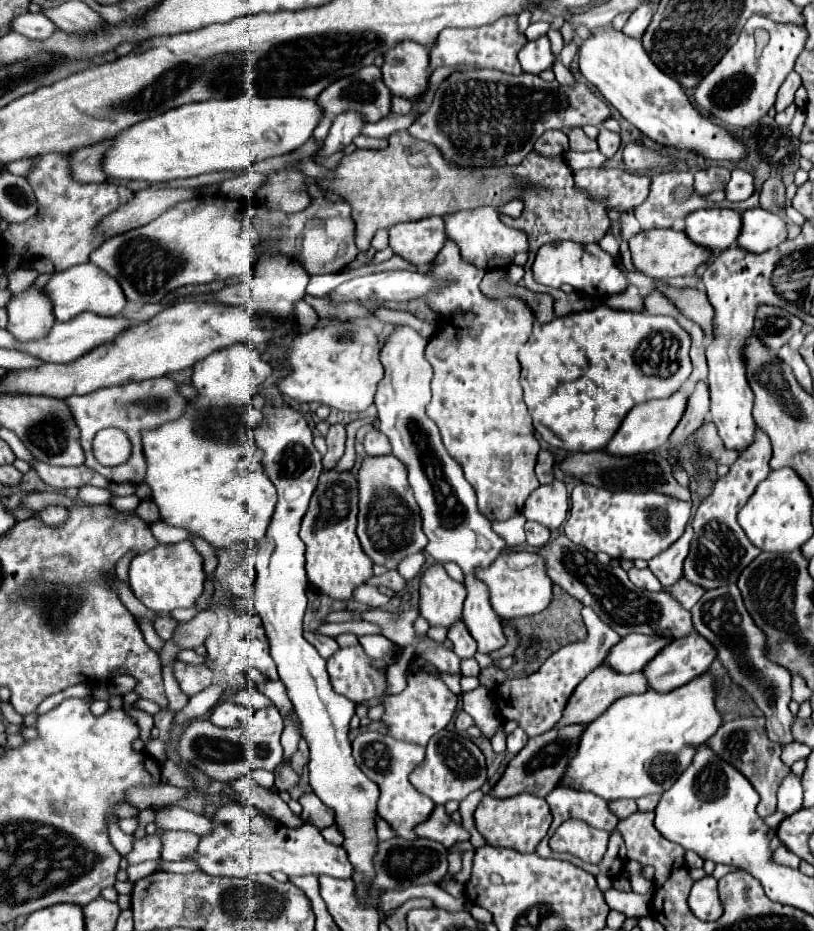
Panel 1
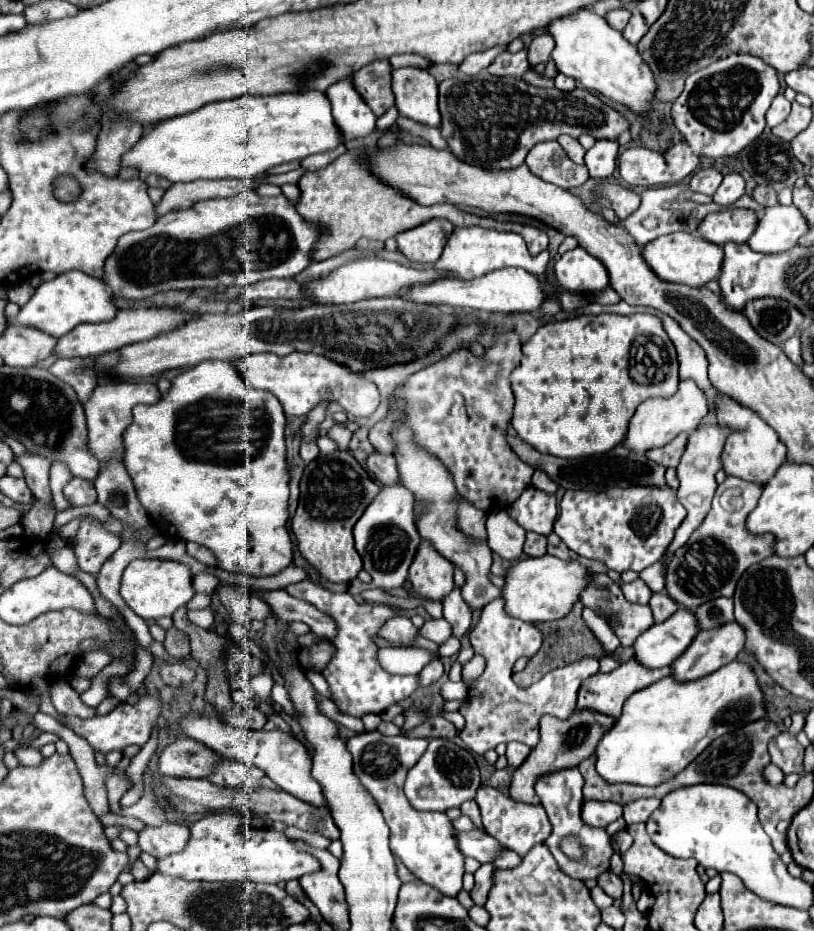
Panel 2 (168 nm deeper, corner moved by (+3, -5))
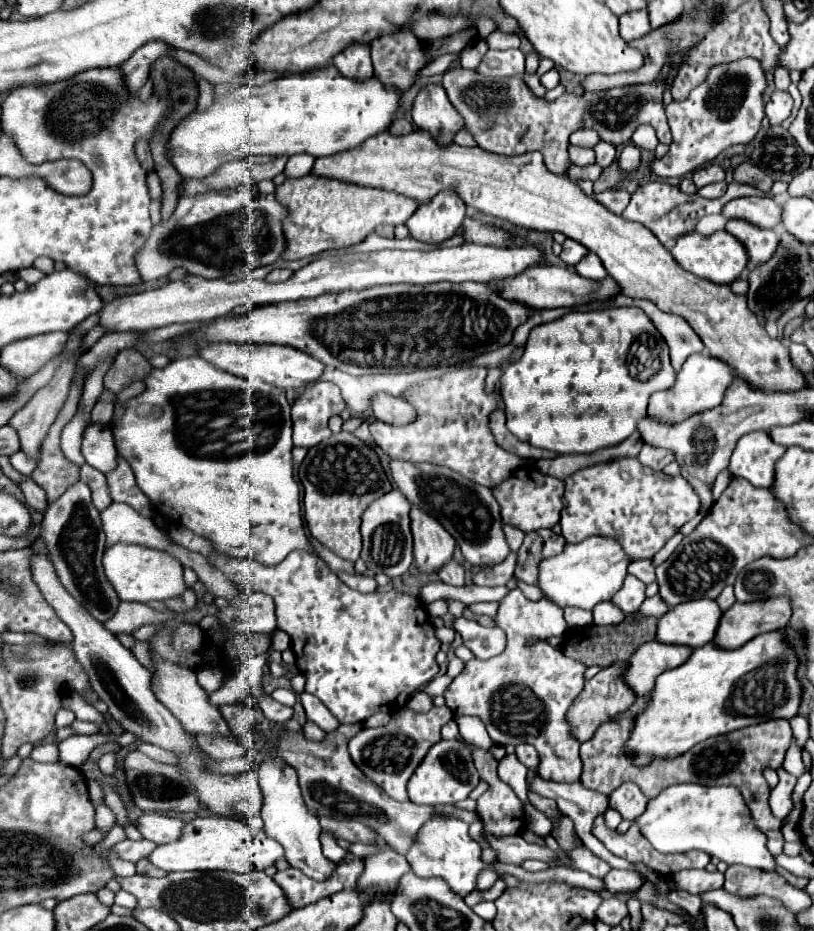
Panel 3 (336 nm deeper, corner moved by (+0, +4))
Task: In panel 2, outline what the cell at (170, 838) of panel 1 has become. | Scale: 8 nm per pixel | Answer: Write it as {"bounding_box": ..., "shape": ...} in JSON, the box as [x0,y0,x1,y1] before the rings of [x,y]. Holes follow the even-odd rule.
{"bounding_box":[140,824,190,858],"shape":[[[164,824],[158,828],[144,828],[140,834],[140,848],[154,858],[164,858],[184,850],[188,844],[190,830],[182,824]]]}

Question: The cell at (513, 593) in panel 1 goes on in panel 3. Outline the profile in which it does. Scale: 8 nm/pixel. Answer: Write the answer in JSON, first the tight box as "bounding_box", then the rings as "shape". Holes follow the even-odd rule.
{"bounding_box":[539,535,631,609],"shape":[[[595,535],[577,545],[567,545],[563,555],[541,561],[539,565],[539,587],[553,603],[561,607],[593,609],[597,603],[611,601],[611,597],[623,587],[627,567],[631,559],[619,545],[617,537]]]}

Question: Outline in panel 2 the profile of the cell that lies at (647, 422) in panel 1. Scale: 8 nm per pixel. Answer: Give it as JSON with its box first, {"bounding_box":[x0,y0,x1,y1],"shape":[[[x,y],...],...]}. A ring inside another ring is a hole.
{"bounding_box":[624,382,708,452],"shape":[[[680,382],[678,386],[678,392],[670,398],[650,398],[650,400],[644,400],[632,420],[630,420],[630,426],[628,426],[628,434],[624,438],[624,446],[632,452],[648,452],[652,448],[658,448],[658,446],[664,446],[668,442],[672,442],[680,432],[692,432],[696,430],[698,422],[708,414],[708,402],[702,394],[702,390],[698,390],[698,386],[694,382]]]}

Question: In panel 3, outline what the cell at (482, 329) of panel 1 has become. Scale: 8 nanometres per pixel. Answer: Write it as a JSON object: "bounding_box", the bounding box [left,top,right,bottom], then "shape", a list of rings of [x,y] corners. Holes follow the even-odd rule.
{"bounding_box":[369,367,523,485],"shape":[[[461,367],[407,391],[405,401],[413,403],[417,409],[415,423],[395,427],[383,421],[373,421],[369,431],[375,445],[393,459],[443,465],[479,485],[499,485],[499,481],[507,479],[519,465],[523,465],[523,459],[495,445],[495,439],[487,431],[487,415],[495,411],[497,395],[485,393],[485,375],[485,369]]]}

